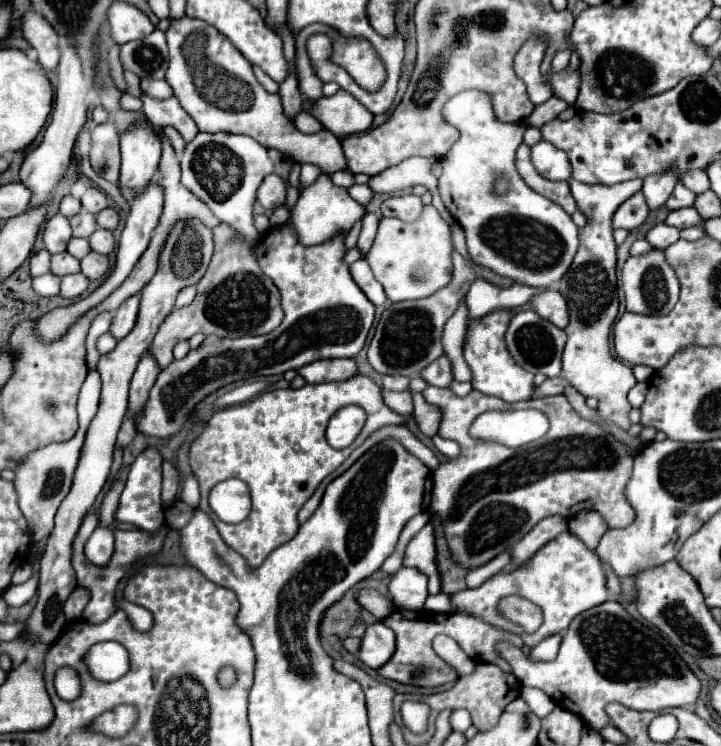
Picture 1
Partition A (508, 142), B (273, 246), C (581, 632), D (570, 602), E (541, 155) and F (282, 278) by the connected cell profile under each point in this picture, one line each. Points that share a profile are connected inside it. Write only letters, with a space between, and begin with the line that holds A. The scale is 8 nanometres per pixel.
A
B F
C
D
E

